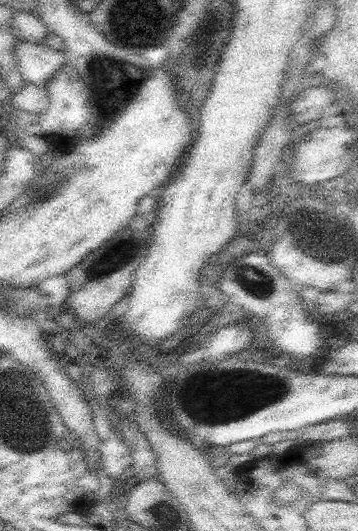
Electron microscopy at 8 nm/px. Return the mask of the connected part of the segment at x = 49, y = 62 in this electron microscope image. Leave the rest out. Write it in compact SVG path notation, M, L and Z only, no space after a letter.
M20 39L16 44L16 63L20 75L35 85L46 85L66 66L65 52L54 50L47 44L36 44Z

